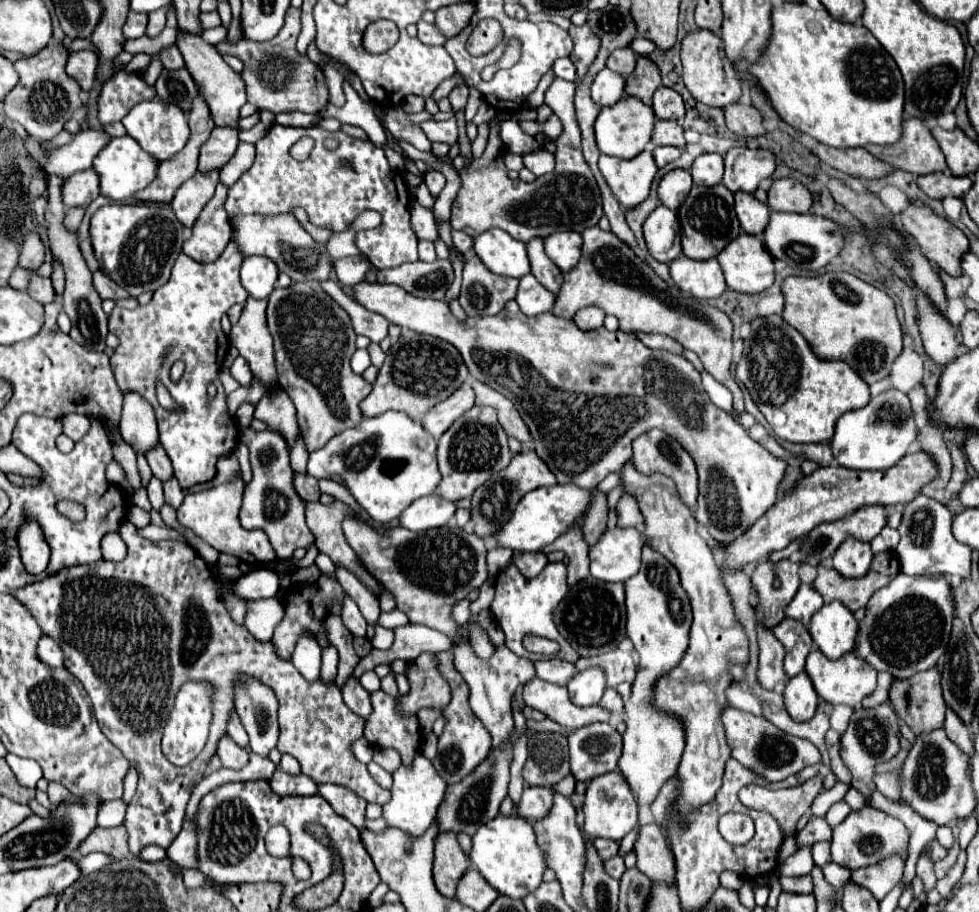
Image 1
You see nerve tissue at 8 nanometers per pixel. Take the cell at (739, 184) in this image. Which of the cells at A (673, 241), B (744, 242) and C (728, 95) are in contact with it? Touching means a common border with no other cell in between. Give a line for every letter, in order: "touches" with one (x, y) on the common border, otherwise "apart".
A: apart
B: apart
C: apart

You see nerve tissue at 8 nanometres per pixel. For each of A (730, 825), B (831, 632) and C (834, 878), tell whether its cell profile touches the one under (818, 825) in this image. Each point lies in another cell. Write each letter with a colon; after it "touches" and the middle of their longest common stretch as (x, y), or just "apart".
A: apart
B: apart
C: apart

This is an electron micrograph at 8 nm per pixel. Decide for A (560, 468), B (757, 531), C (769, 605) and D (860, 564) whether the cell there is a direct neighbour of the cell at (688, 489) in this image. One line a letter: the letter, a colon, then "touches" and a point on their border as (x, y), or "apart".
A: touches (683, 449)
B: apart
C: apart
D: apart

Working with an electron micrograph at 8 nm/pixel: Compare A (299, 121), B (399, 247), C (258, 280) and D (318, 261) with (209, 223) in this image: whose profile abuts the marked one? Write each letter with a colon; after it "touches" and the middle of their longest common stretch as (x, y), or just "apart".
A: apart
B: touches (225, 208)
C: apart
D: touches (232, 230)

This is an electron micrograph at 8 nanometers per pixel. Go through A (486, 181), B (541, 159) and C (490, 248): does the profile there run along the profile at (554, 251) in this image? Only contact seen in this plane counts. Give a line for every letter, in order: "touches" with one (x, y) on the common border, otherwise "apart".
A: touches (562, 231)
B: apart
C: apart

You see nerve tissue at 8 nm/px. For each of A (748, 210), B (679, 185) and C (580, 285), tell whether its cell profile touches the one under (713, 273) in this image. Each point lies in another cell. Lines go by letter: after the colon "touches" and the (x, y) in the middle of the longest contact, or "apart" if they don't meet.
A: apart
B: apart
C: touches (684, 292)

